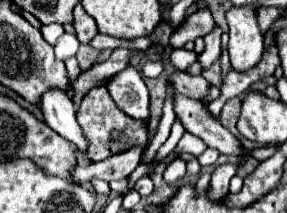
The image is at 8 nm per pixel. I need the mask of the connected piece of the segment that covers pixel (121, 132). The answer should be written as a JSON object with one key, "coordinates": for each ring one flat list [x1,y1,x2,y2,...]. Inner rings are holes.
{"coordinates":[[105,86,91,88,91,92,83,98,83,102,77,110,77,122,83,130,83,134,87,136,87,156,89,156,91,162,105,160,113,154,125,152,127,148,135,148,135,146,145,148,147,140,149,140,147,122,145,120,135,120,135,118,119,112,119,108,115,108,115,102,107,94]]}

